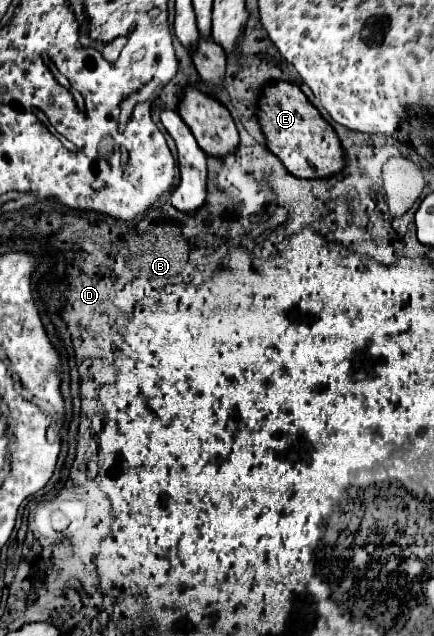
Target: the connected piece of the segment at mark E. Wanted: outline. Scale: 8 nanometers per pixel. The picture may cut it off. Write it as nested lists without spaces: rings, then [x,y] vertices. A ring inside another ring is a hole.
[[[289,82],[265,86],[259,100],[259,120],[265,130],[269,150],[285,164],[285,168],[297,178],[327,178],[345,168],[345,150],[337,132],[323,120],[319,110],[305,98],[305,94]]]

